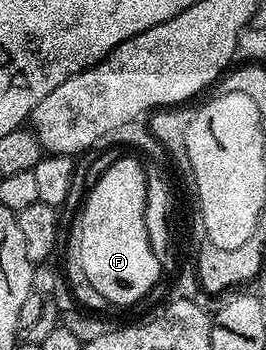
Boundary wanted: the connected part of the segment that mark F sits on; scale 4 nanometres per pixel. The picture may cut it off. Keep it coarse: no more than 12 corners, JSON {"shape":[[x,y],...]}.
{"shape":[[109,163],[79,214],[74,257],[107,304],[161,277],[146,176]]}

